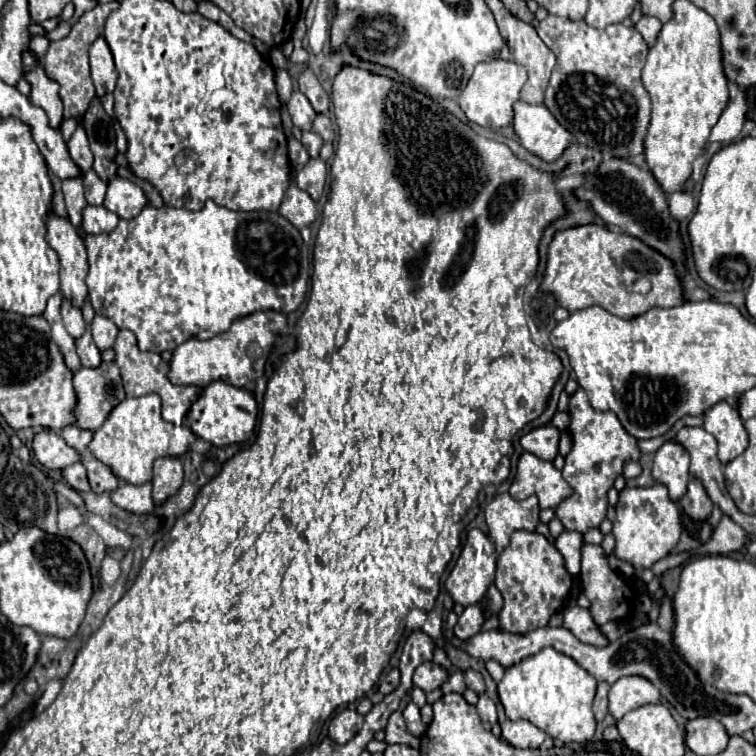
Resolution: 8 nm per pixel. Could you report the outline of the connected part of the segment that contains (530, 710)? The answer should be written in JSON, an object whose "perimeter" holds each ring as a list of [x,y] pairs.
{"perimeter":[[[544,648],[538,654],[524,658],[522,662],[506,668],[504,678],[498,682],[498,696],[504,706],[504,712],[510,720],[530,720],[534,726],[544,730],[548,736],[558,738],[562,742],[586,742],[594,736],[596,720],[592,714],[592,700],[596,694],[596,680],[590,676],[580,664],[576,664],[570,656],[554,650]]]}

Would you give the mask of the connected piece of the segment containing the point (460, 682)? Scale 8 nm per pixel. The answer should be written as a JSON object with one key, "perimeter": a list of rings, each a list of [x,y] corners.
{"perimeter":[[[456,670],[454,674],[450,674],[448,680],[442,684],[442,692],[444,694],[450,694],[450,692],[463,694],[466,689],[464,672],[461,670]]]}

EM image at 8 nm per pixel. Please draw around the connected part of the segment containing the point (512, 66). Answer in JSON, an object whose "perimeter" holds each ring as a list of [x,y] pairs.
{"perimeter":[[[490,60],[490,62],[480,62],[468,82],[468,86],[462,90],[458,104],[464,110],[466,118],[478,126],[484,128],[504,128],[512,122],[514,118],[514,102],[518,100],[520,88],[526,82],[526,70],[524,66],[516,62],[506,62],[506,60]]]}

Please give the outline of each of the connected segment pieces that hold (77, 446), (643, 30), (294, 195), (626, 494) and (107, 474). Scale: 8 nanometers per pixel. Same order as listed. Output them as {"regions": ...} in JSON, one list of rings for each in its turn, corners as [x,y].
{"regions":[[[[64,428],[62,430],[62,438],[66,440],[68,446],[72,446],[78,454],[84,454],[84,450],[88,448],[88,442],[92,440],[92,432],[90,430],[78,430],[78,428]]],[[[642,16],[640,22],[636,24],[636,30],[642,34],[642,38],[646,40],[648,46],[652,46],[652,42],[656,42],[658,34],[660,34],[660,20],[658,18],[648,18],[648,16]]],[[[294,182],[286,190],[278,212],[284,218],[288,218],[288,222],[292,222],[296,228],[304,228],[304,226],[308,226],[308,224],[312,224],[316,220],[314,200],[304,190],[300,190]]],[[[656,482],[648,488],[624,488],[620,492],[620,502],[616,506],[616,520],[614,520],[614,536],[616,536],[616,548],[614,554],[630,562],[634,568],[652,568],[658,560],[666,558],[672,548],[680,540],[682,522],[680,522],[680,510],[678,504],[672,502],[668,496],[668,490],[664,484]]],[[[92,458],[88,462],[84,462],[86,470],[88,470],[88,482],[92,492],[112,492],[118,488],[120,480],[116,474],[112,474],[110,466],[104,466],[104,462]]]]}

